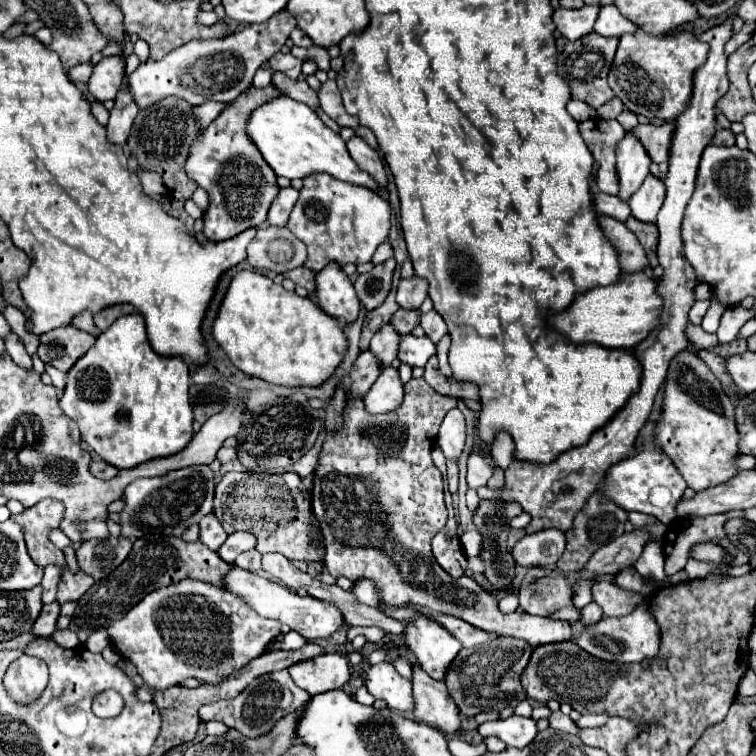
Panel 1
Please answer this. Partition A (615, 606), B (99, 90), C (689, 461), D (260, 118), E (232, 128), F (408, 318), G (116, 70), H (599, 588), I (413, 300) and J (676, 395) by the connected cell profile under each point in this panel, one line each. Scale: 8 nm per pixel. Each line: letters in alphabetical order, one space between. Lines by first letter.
A H
B G
C J
D
E
F
I

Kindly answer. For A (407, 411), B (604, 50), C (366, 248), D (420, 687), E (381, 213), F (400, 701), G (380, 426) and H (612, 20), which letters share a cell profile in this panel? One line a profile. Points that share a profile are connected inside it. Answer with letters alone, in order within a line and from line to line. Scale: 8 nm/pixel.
A G
B
C E
D
F
H

